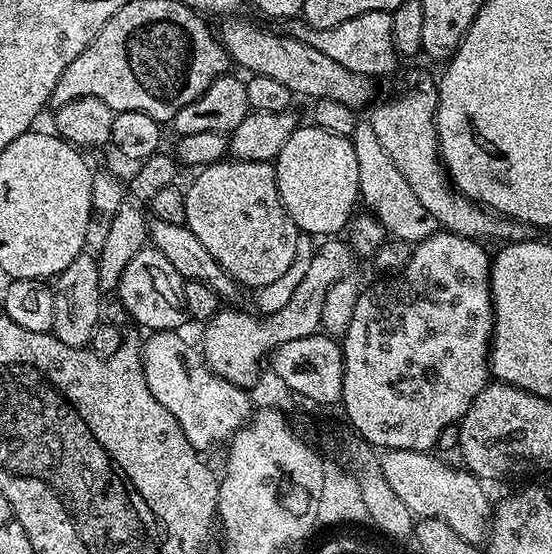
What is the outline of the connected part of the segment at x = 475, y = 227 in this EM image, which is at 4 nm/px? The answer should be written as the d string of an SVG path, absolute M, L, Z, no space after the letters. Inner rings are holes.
M410 70L404 77L404 86L401 87L400 93L386 98L385 101L377 100L371 106L372 114L367 114L366 119L370 126L374 127L374 137L382 143L382 148L390 155L391 162L401 171L411 190L434 217L441 230L477 239L482 243L529 240L534 233L533 226L523 225L513 217L485 209L477 201L471 201L469 197L464 196L449 181L448 170L444 168L444 162L440 159L440 144L436 134L437 88L434 77L426 70Z

